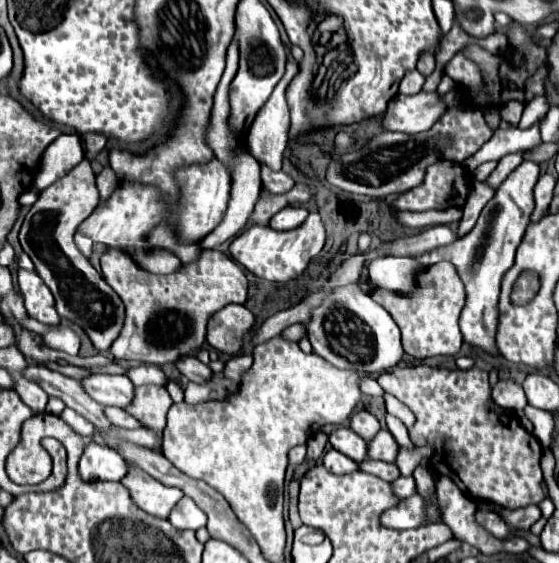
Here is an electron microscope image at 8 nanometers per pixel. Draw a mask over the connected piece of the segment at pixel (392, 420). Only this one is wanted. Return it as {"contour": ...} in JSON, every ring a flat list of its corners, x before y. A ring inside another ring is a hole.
{"contour":[[385,413,385,421,387,421,387,429,395,435,395,441,399,445,405,445,405,447,413,447,413,443,409,441,409,435,407,435,407,427,391,413]]}

